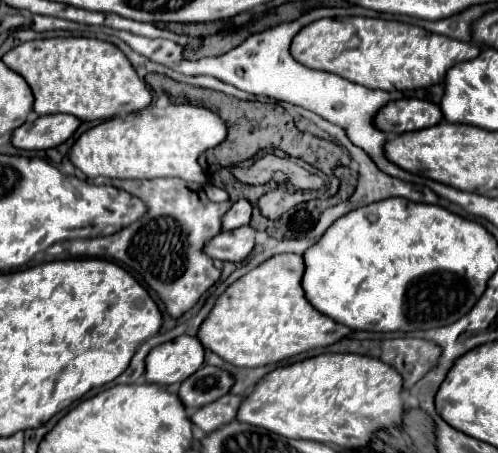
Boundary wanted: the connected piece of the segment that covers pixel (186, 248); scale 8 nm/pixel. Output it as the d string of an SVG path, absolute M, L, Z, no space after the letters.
M153 178L153 180L109 180L113 186L131 192L133 196L137 196L139 200L145 202L147 212L141 220L133 222L131 226L123 228L117 234L111 236L103 236L103 238L91 238L91 240L67 240L63 246L65 250L75 256L75 258L113 258L125 266L129 266L129 270L133 274L139 274L165 302L167 312L173 318L179 318L181 314L185 314L187 310L191 310L199 298L221 278L221 272L213 266L213 258L209 258L203 248L209 242L209 238L217 236L223 228L221 228L221 220L225 216L225 212L231 208L231 202L211 202L205 196L203 186L193 186L181 178Z

